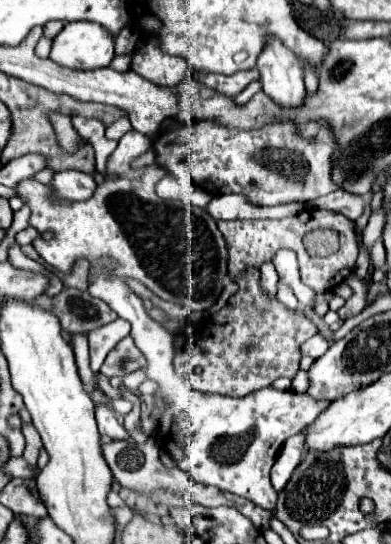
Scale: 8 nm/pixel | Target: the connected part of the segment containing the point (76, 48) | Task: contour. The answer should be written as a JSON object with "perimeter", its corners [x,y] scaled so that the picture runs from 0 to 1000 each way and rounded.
{"perimeter":[[[174,40],[133,74],[128,110],[179,129],[246,129],[292,107],[292,70],[230,40]]]}

